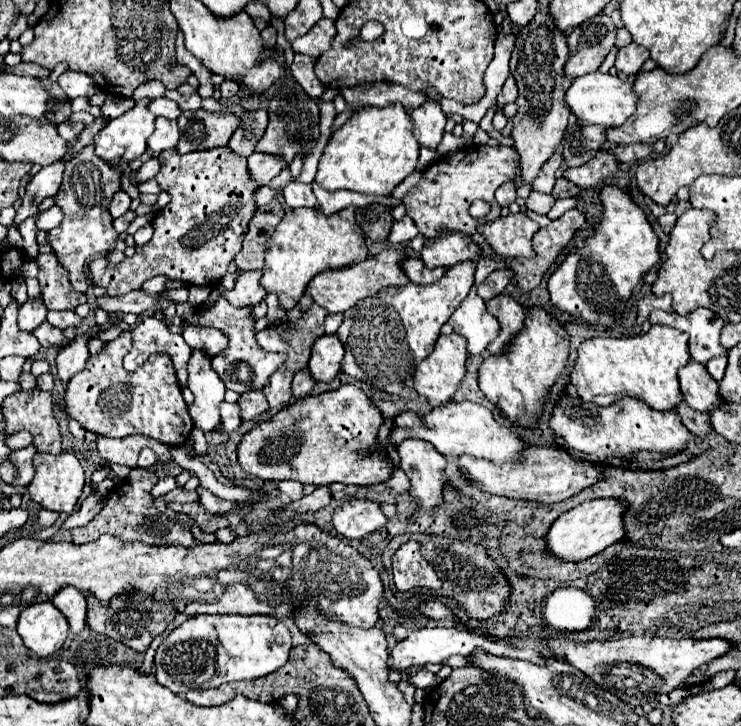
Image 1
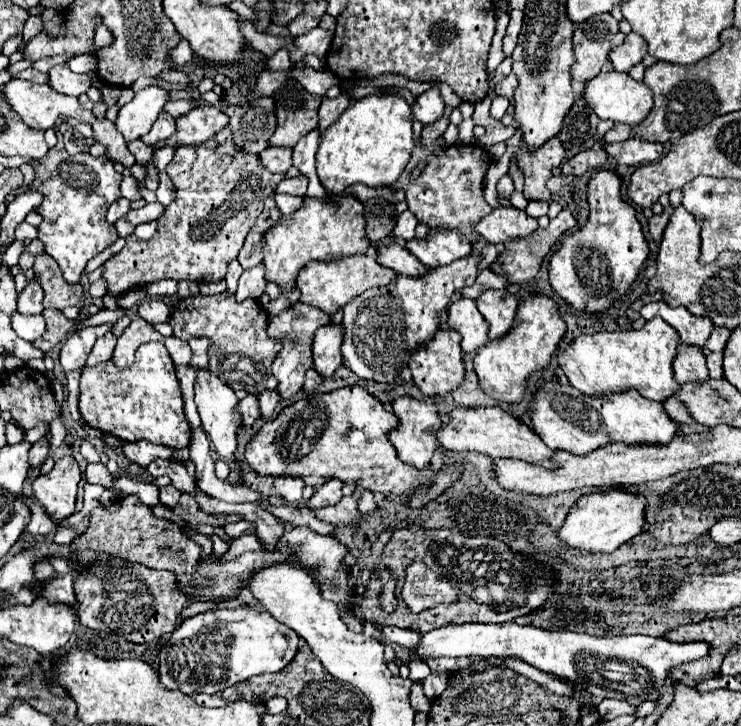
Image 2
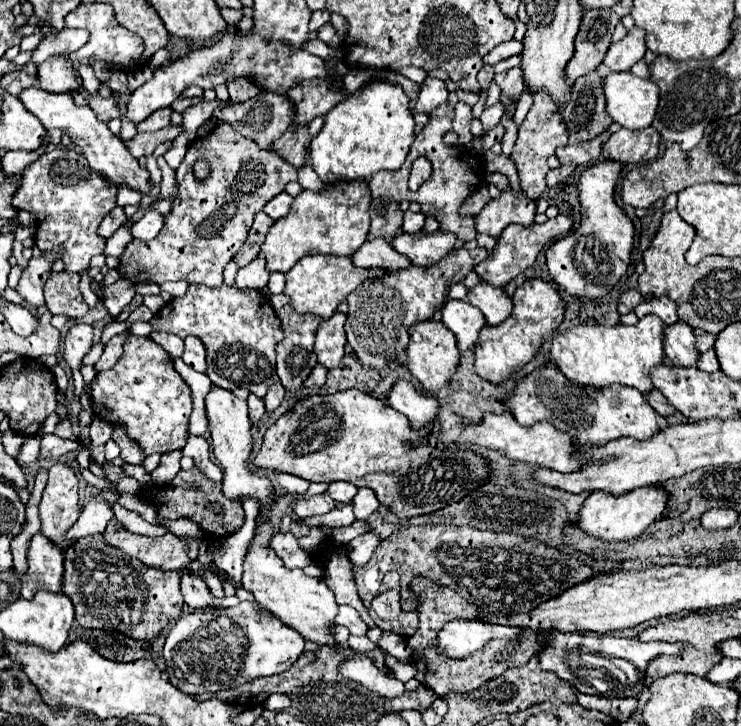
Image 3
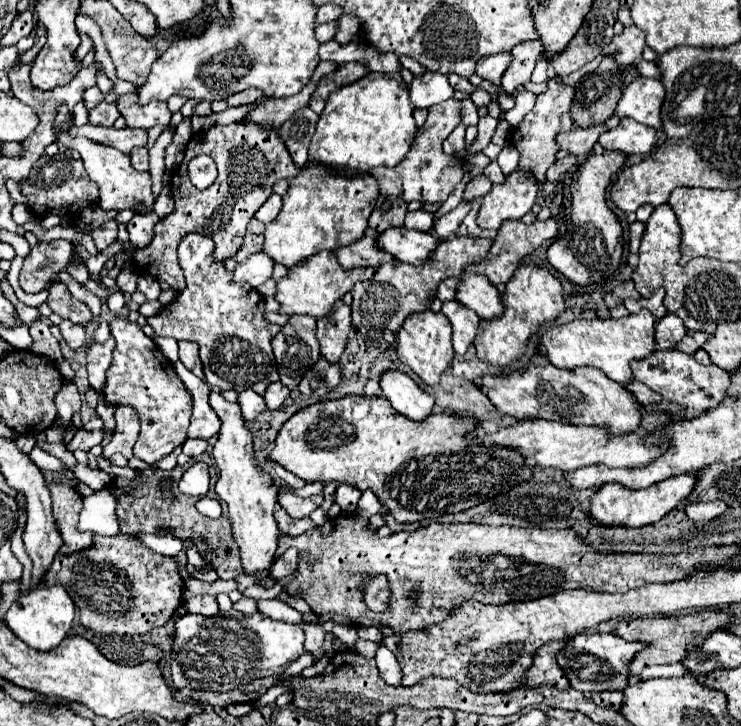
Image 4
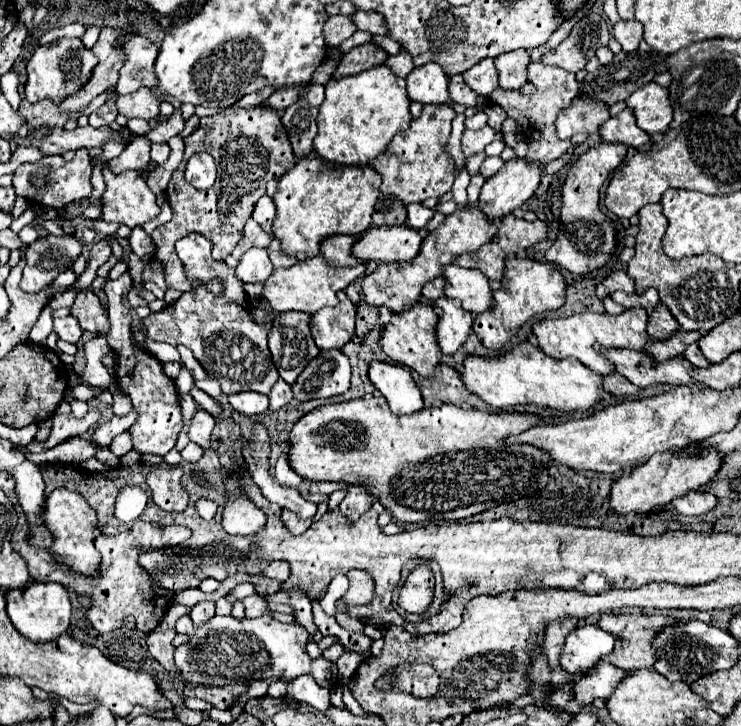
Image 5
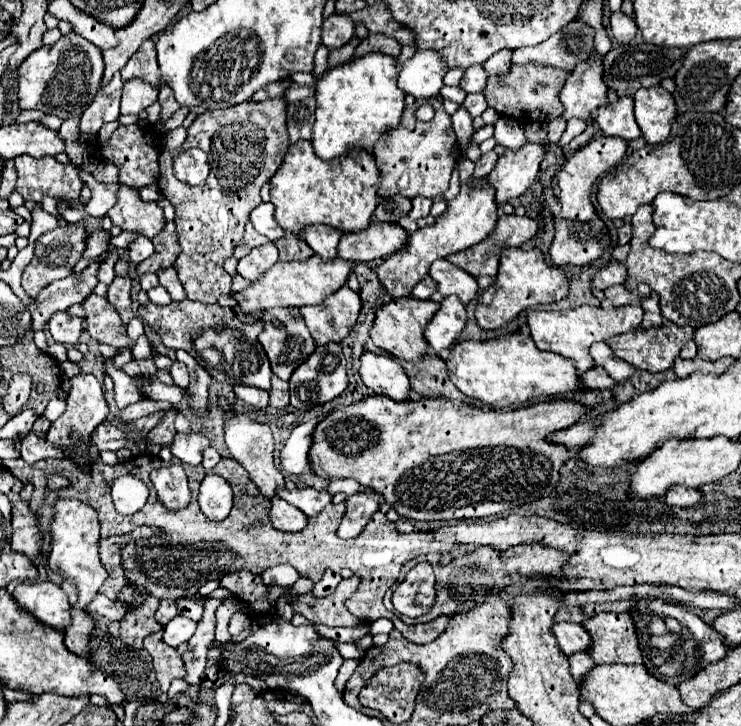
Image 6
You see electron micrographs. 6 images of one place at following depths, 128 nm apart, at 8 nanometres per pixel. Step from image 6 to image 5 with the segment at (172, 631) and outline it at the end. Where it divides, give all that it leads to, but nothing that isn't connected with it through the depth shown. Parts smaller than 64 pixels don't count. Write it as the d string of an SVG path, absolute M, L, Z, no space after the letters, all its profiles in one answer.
M182 616L176 622L176 632L178 634L186 634L190 640L182 646L176 648L174 654L174 662L180 670L180 678L186 684L194 684L194 686L224 686L228 682L236 682L236 684L246 684L258 678L268 678L268 680L278 680L286 674L288 680L300 676L300 674L308 674L312 672L316 682L324 688L330 688L336 684L338 674L336 674L336 664L326 662L324 658L318 660L310 660L310 656L306 654L304 646L308 642L308 632L304 626L300 624L282 624L278 620L274 620L272 616L260 616L260 618L242 618L236 620L232 616L214 616L212 620L208 620L202 626L194 626L190 616Z

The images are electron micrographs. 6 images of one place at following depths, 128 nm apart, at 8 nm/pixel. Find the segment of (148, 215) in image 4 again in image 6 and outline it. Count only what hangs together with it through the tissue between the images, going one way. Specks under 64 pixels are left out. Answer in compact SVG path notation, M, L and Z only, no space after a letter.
M138 236L138 238L128 246L128 254L130 254L130 260L132 260L134 264L140 264L140 262L146 260L152 252L154 252L154 244L152 244L152 240L148 240L146 236Z

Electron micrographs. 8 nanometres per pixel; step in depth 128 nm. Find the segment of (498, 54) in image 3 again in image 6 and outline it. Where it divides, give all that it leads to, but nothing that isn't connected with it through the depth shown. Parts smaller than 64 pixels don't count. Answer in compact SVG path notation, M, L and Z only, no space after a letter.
M476 64L464 72L464 78L460 80L460 88L466 92L484 92L486 80L488 80L488 74L480 64Z

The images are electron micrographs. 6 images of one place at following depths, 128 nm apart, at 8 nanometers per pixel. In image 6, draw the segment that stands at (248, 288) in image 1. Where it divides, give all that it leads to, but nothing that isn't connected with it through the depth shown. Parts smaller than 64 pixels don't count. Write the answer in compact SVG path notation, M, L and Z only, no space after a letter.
M274 242L254 248L248 256L238 260L238 274L250 282L264 276L278 262L278 248Z

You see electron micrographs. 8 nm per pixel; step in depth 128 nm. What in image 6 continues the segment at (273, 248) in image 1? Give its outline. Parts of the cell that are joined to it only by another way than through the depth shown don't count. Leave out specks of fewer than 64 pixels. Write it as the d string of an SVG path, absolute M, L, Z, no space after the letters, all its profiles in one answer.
M310 140L290 146L284 164L270 180L270 202L276 206L274 218L284 232L300 236L304 228L314 224L326 224L340 232L366 230L376 208L376 192L380 186L380 172L370 152L358 152L354 156L342 156L340 160L320 160Z

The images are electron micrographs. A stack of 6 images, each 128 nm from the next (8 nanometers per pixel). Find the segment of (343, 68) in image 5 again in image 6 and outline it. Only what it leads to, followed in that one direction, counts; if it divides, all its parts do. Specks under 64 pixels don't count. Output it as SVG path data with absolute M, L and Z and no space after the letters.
M368 34L368 38L364 38L356 50L354 50L354 58L366 56L370 52L382 52L388 54L392 58L396 58L400 54L400 46L396 44L396 40L388 38L388 36L376 36L376 34Z

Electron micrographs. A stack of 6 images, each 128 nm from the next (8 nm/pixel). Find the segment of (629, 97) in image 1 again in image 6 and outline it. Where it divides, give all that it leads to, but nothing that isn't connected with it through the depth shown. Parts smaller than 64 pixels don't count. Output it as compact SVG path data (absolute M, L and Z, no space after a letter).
M662 86L640 88L634 94L634 112L642 138L648 144L660 144L668 138L672 120L676 118L676 104L668 90Z

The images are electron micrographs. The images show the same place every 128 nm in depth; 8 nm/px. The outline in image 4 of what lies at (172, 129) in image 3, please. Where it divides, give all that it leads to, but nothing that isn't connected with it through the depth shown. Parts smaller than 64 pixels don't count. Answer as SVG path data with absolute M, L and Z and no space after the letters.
M84 124L80 128L72 128L72 136L86 136L94 142L118 148L124 154L132 154L134 148L146 146L148 142L148 130L144 128L100 128L100 126L92 126L92 124Z

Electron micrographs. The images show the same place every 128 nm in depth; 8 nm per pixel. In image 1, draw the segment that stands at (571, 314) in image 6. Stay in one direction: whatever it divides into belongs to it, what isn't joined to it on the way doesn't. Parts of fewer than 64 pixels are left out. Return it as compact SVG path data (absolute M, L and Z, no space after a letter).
M652 326L650 332L632 338L592 338L580 344L574 370L570 374L572 384L582 400L594 402L598 406L610 406L620 398L638 398L652 410L674 410L682 402L682 392L678 384L678 370L690 362L688 336L684 332L672 330L668 326Z

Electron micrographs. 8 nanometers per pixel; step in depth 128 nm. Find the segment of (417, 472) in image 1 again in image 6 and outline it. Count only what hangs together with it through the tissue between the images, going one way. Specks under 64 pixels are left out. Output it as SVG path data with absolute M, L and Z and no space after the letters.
M364 352L360 358L360 378L376 394L384 394L394 402L410 400L410 378L392 356Z

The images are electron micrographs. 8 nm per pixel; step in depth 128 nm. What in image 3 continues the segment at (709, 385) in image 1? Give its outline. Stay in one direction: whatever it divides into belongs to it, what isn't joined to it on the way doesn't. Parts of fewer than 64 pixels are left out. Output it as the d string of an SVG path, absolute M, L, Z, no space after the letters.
M684 322L668 326L666 340L664 340L664 352L672 366L682 366L682 368L696 366L700 352L696 350L694 328Z

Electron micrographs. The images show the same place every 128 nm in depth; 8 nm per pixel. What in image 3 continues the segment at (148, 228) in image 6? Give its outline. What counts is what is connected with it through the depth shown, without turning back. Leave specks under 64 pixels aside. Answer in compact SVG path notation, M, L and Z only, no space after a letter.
M40 86L24 88L18 98L24 104L24 108L30 114L34 114L42 122L42 126L48 130L50 142L60 144L62 132L68 132L72 142L82 148L82 154L86 156L90 168L96 168L96 172L104 172L104 176L108 176L108 180L112 180L114 184L128 184L142 194L146 194L152 188L148 182L148 178L150 178L148 170L144 170L144 168L140 170L138 160L128 152L128 148L124 146L120 136L112 134L110 128L102 120L98 120L96 112L90 106L76 106L74 98L70 94L50 94L46 90L42 90Z

